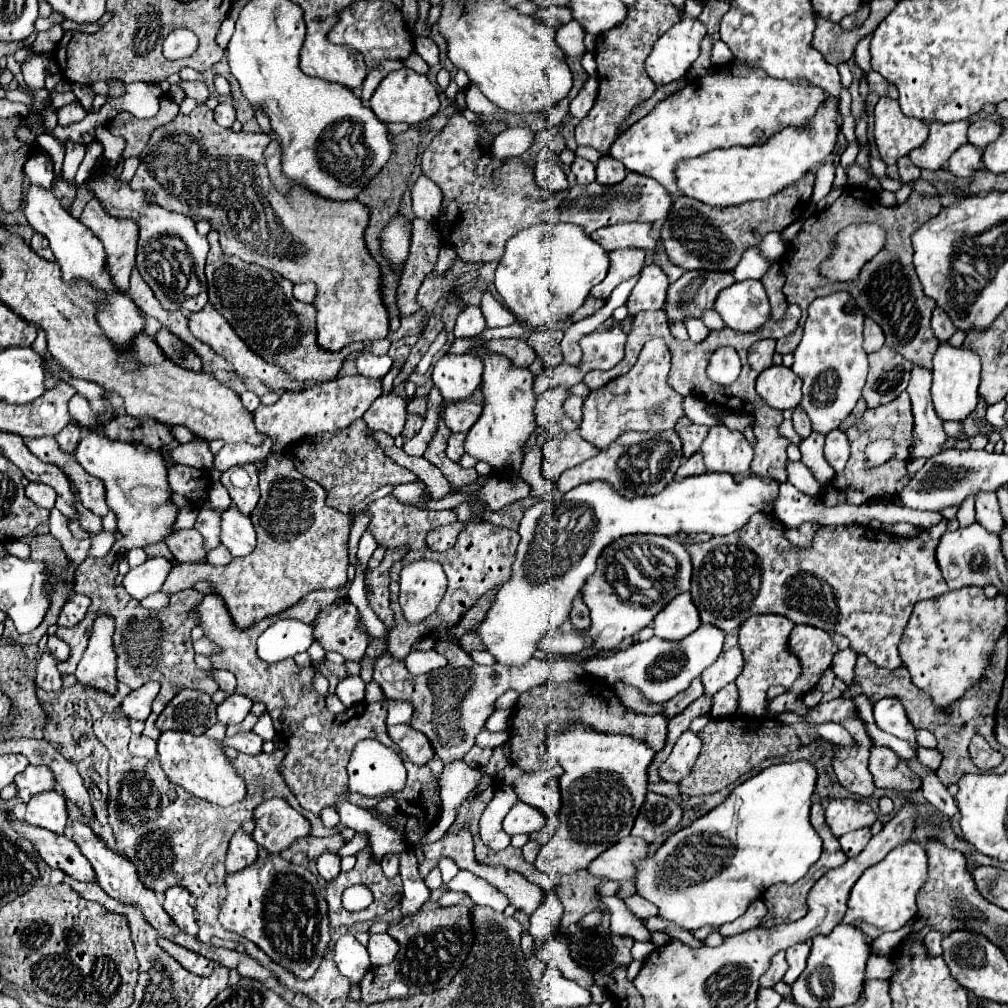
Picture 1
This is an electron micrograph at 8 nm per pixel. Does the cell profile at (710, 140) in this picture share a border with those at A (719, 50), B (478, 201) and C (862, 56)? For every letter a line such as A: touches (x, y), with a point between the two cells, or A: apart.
A: touches (723, 65)
B: touches (655, 180)
C: apart

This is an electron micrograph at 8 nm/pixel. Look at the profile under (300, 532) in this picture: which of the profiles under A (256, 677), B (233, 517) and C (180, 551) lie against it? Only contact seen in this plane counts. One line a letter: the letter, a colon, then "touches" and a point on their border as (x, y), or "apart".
A: touches (272, 614)
B: touches (256, 539)
C: touches (192, 562)

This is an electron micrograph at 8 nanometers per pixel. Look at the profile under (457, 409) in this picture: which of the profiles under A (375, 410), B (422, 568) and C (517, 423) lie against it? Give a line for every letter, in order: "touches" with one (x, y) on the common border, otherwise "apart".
A: apart
B: apart
C: touches (476, 419)

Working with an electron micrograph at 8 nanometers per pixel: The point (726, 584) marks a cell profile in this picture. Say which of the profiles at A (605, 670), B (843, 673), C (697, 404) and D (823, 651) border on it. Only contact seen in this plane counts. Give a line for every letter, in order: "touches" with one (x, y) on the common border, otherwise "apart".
A: touches (715, 626)
B: touches (853, 650)
C: apart
D: touches (814, 626)

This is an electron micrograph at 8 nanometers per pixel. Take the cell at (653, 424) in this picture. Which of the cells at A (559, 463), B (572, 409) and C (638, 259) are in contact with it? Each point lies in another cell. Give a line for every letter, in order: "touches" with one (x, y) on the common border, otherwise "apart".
A: touches (587, 440)
B: touches (582, 411)
C: apart

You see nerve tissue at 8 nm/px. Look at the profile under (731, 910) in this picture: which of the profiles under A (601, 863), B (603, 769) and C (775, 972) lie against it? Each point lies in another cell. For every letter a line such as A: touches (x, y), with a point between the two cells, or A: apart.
A: touches (636, 866)
B: apart
C: apart

